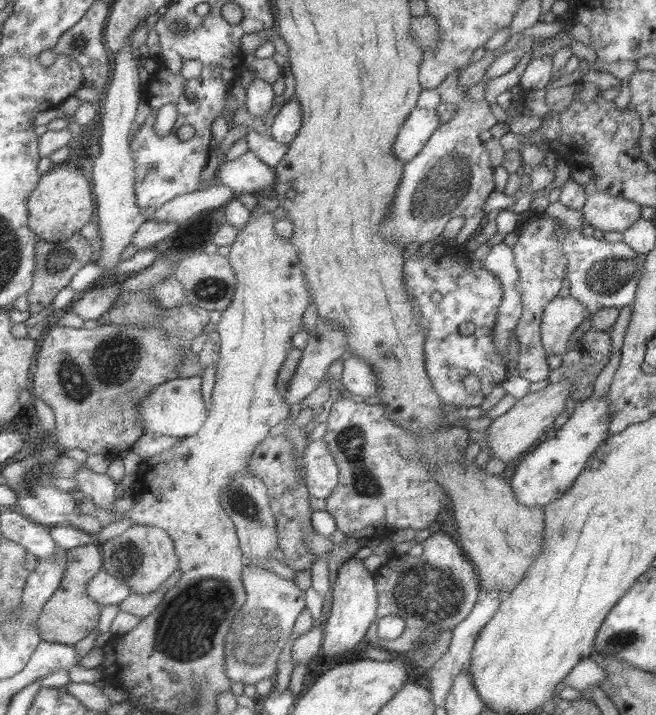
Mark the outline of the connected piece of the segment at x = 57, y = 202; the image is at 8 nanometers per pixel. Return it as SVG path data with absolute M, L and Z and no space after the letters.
M61 163L53 165L40 180L30 196L30 228L39 238L49 242L69 240L79 233L81 228L95 221L97 200L93 193L90 176L84 172L83 164Z

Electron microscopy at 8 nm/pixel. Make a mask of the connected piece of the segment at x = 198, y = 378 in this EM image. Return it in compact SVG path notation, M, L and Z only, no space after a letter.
M203 373L192 377L179 376L150 392L149 396L139 404L144 435L173 436L179 439L197 435L205 426L209 416L207 404L203 400L201 384L203 384Z

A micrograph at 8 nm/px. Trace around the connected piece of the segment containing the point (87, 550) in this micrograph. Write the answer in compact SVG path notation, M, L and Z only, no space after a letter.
M100 544L78 546L68 549L69 567L60 589L47 601L39 615L39 634L42 640L64 645L74 645L87 638L101 622L102 607L88 592L93 578L104 569L104 557Z

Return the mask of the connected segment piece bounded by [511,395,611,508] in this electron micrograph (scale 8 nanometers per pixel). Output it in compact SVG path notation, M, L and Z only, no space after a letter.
M590 395L579 400L573 406L568 420L557 431L553 430L541 438L539 444L529 450L515 466L511 480L515 499L531 508L545 508L545 505L562 497L573 486L581 470L587 466L597 445L607 438L610 416L607 396L597 398Z

